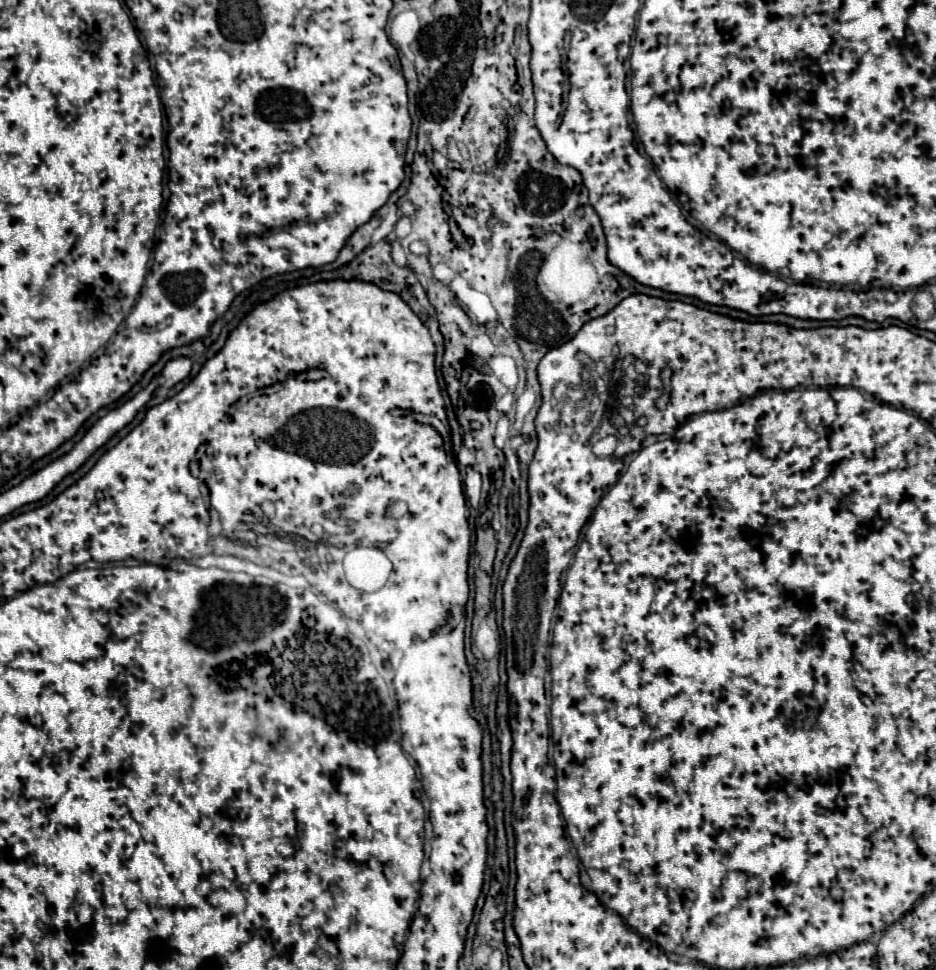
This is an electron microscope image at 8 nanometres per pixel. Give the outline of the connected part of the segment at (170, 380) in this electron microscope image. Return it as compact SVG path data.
M190 357L170 359L170 361L164 365L164 369L162 369L162 375L166 377L166 385L168 385L168 387L174 387L176 383L184 381L184 379L190 375L190 369L192 369Z

